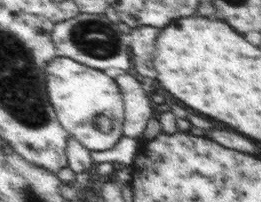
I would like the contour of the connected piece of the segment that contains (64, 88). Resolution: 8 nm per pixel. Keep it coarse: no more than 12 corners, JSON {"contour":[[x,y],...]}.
{"contour":[[72,58],[47,63],[59,123],[87,150],[123,136],[117,82]]}

